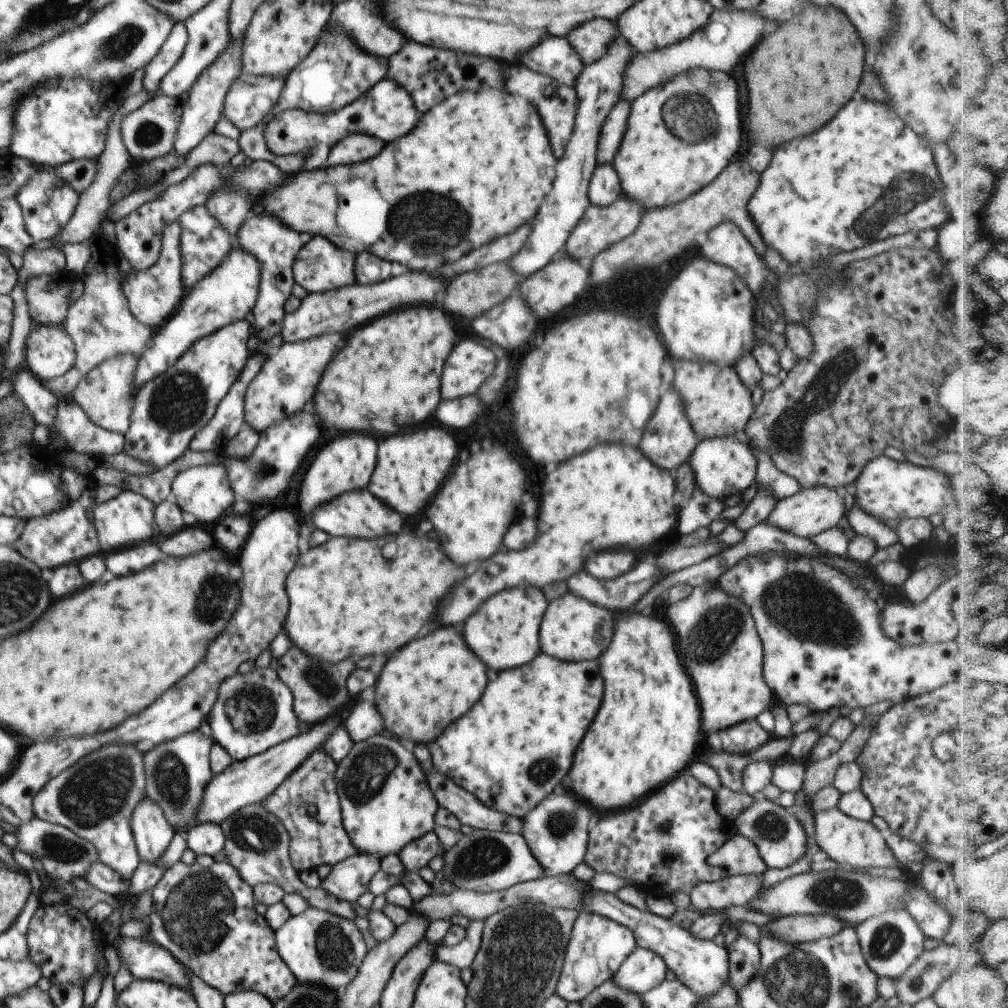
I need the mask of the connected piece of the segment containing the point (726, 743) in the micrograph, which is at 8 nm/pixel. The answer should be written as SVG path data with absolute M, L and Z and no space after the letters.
M749 720L725 728L718 732L722 750L739 755L748 755L763 744L773 735L766 732L756 720Z

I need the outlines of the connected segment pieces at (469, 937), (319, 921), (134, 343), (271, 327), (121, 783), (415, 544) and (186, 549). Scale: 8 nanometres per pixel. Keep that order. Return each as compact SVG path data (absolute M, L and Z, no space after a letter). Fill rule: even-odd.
M470 921L466 928L466 936L462 942L447 947L440 943L436 947L436 959L460 970L470 968L481 945L484 921Z
M308 907L301 915L291 916L275 932L279 955L294 973L298 983L318 985L341 993L357 977L367 955L367 942L356 923L337 917L334 913Z
M94 237L90 240L89 247L91 257L85 266L84 292L69 306L62 324L75 344L75 363L65 375L40 381L56 398L62 397L64 400L73 398L78 383L101 362L122 353L138 358L155 337L155 330L138 322L130 312L129 302L121 289L115 246Z
M264 214L254 216L252 220L246 220L246 224L240 228L238 240L240 240L240 246L244 250L248 250L252 256L256 256L262 264L258 300L252 310L252 314L254 314L252 330L259 343L256 350L260 353L265 348L267 341L270 341L276 335L280 335L283 329L282 323L286 314L284 304L293 294L293 288L296 284L293 277L293 264L304 242L302 242L300 234L288 230L276 218L270 218L270 216L264 216Z
M136 743L96 749L50 779L33 800L38 819L64 825L80 838L94 843L100 862L111 866L123 879L129 879L140 862L131 817L147 794L145 770L142 770L145 754L146 746Z
M398 534L398 536L384 536L384 538L378 538L378 540L356 540L356 538L344 538L344 537L332 537L329 538L323 544L314 548L305 548L299 554L298 560L292 569L292 572L287 576L285 587L289 598L289 609L283 624L286 634L289 636L292 644L302 649L308 656L315 659L323 660L329 663L339 663L347 658L352 658L352 656L374 656L374 654L392 654L396 652L398 648L402 648L402 644L408 644L410 640L414 640L414 636L426 636L430 634L436 624L432 624L434 618L434 612L436 612L436 604L442 596L448 594L448 590L454 586L454 582L458 578L465 577L464 568L456 566L452 560L446 558L446 554L442 552L440 544L436 540L430 540L426 536L418 538L414 534ZM388 546L388 558L384 556L384 550Z
M186 527L169 537L157 538L158 546L167 556L190 556L198 554L214 544L210 532L202 532L200 527Z

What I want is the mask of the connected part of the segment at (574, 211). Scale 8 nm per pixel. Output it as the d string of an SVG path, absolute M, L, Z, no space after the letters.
M618 36L603 57L591 65L586 65L576 79L574 90L580 104L576 111L576 122L566 146L566 154L558 160L556 180L552 190L538 210L527 243L508 262L519 278L526 278L558 257L564 250L568 237L578 224L581 216L591 205L589 199L589 182L597 164L598 143L606 117L612 107L621 99L625 68L632 54L624 36Z

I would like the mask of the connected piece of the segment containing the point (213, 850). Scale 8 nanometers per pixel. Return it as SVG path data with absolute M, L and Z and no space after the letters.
M198 823L185 832L188 849L197 855L208 854L212 857L222 851L225 845L225 834L218 823Z

